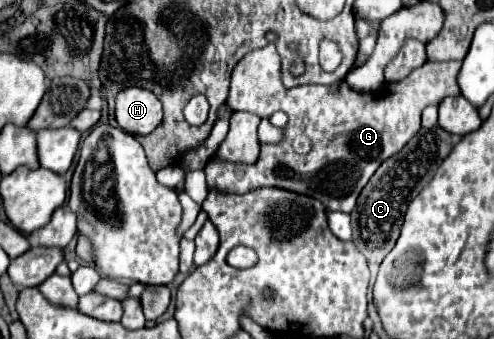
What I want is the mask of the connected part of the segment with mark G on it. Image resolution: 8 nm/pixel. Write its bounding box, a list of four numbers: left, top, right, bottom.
[205,18,475,212]

